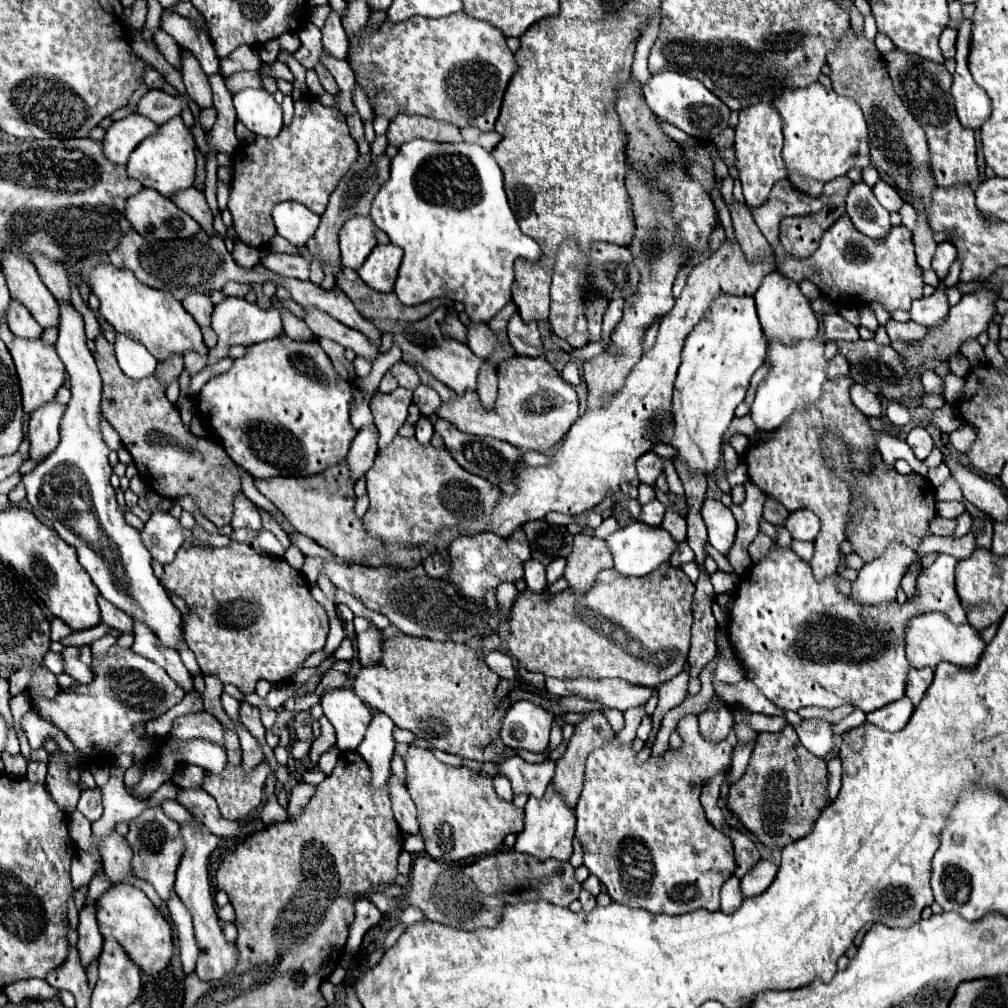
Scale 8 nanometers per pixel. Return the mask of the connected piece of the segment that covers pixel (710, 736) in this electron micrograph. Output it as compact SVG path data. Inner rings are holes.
M720 700L720 708L716 710L708 710L708 712L702 712L698 716L700 720L700 732L706 740L712 740L712 742L720 742L728 736L730 728L734 726L734 718L732 718L732 708Z

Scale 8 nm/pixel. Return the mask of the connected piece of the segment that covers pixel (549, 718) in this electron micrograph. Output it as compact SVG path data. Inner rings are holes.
M530 700L514 702L502 722L502 742L508 748L544 752L548 748L554 714Z

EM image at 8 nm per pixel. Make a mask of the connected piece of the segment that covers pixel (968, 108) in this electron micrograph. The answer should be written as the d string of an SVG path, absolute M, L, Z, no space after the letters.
M964 20L958 28L958 42L956 42L956 72L952 74L952 102L954 110L960 118L960 124L964 128L978 130L986 118L990 116L990 98L980 88L968 70L968 52L970 52L970 40L972 40L972 22Z

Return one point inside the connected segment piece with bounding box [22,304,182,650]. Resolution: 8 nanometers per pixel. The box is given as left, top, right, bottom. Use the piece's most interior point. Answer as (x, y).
(110, 550)

